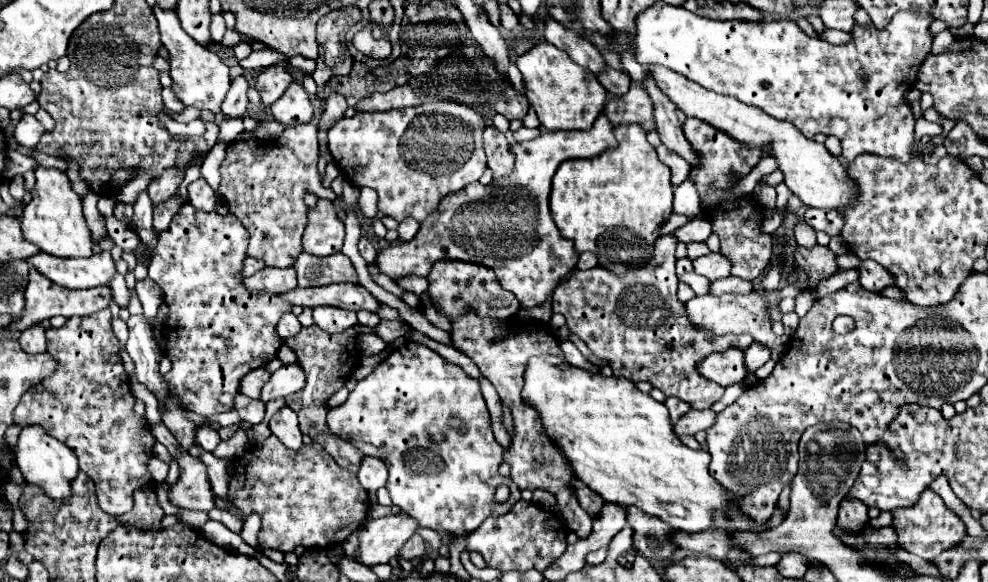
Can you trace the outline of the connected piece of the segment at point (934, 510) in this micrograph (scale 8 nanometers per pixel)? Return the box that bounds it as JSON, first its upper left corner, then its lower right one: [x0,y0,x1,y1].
[893,490,965,560]

